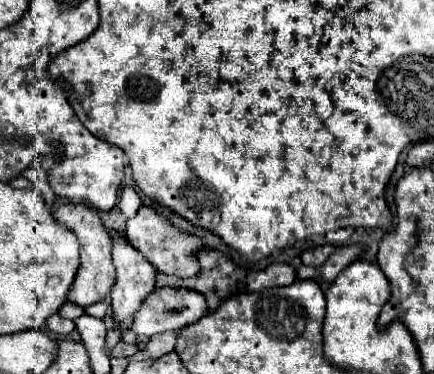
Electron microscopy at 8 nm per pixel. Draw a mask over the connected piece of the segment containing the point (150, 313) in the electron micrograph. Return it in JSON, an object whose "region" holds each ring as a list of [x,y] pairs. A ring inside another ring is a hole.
{"region":[[[161,288],[147,296],[131,326],[141,340],[167,330],[181,330],[207,314],[205,298],[195,290]]]}

